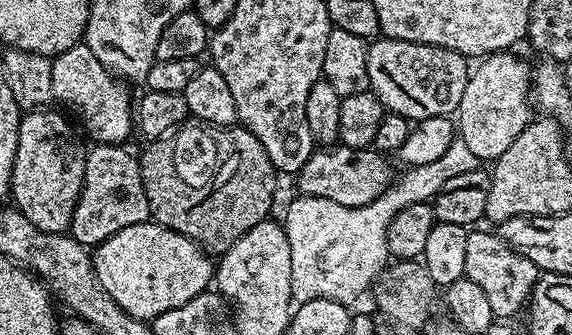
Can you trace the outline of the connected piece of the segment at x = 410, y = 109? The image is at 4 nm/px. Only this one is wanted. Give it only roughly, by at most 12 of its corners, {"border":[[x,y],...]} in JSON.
{"border":[[383,36],[369,92],[412,123],[457,114],[461,53]]}

